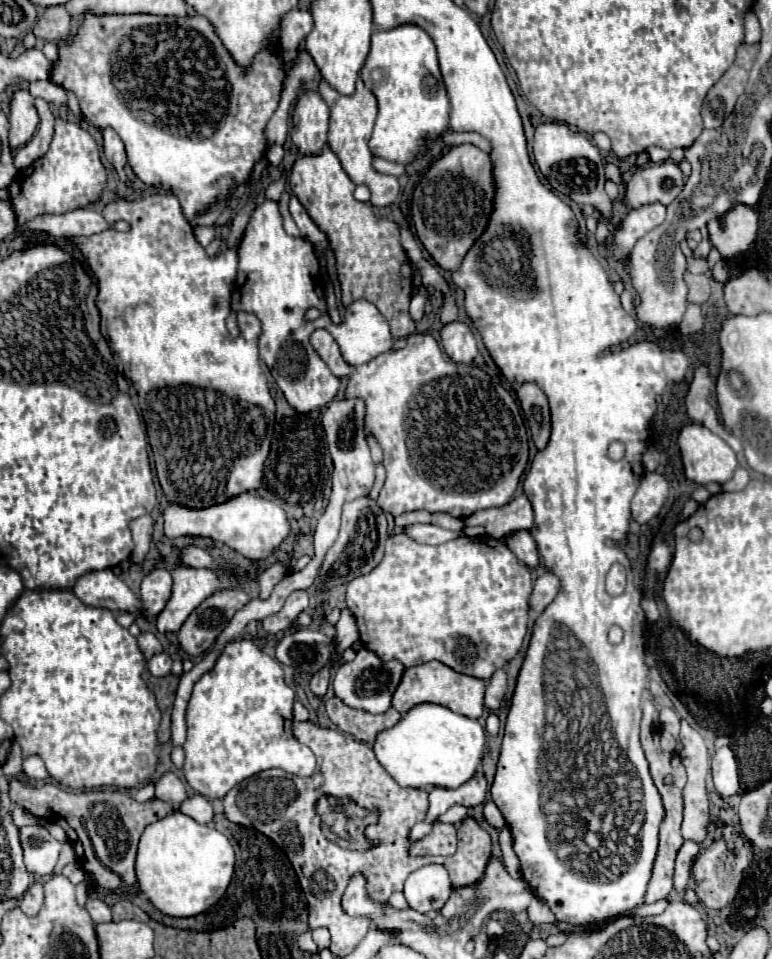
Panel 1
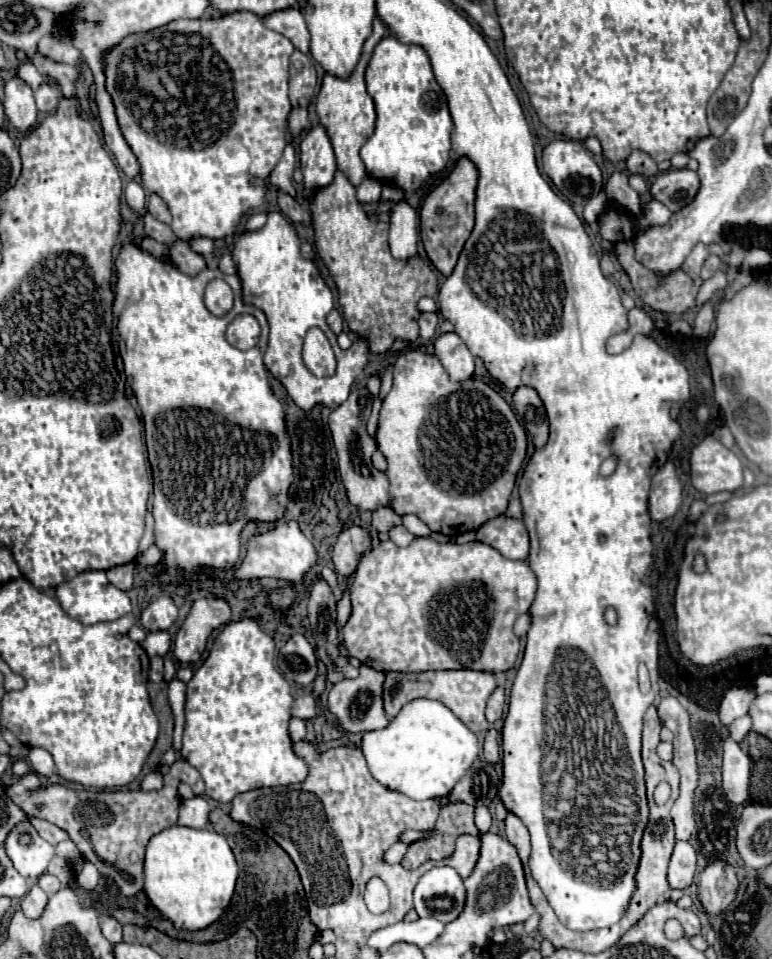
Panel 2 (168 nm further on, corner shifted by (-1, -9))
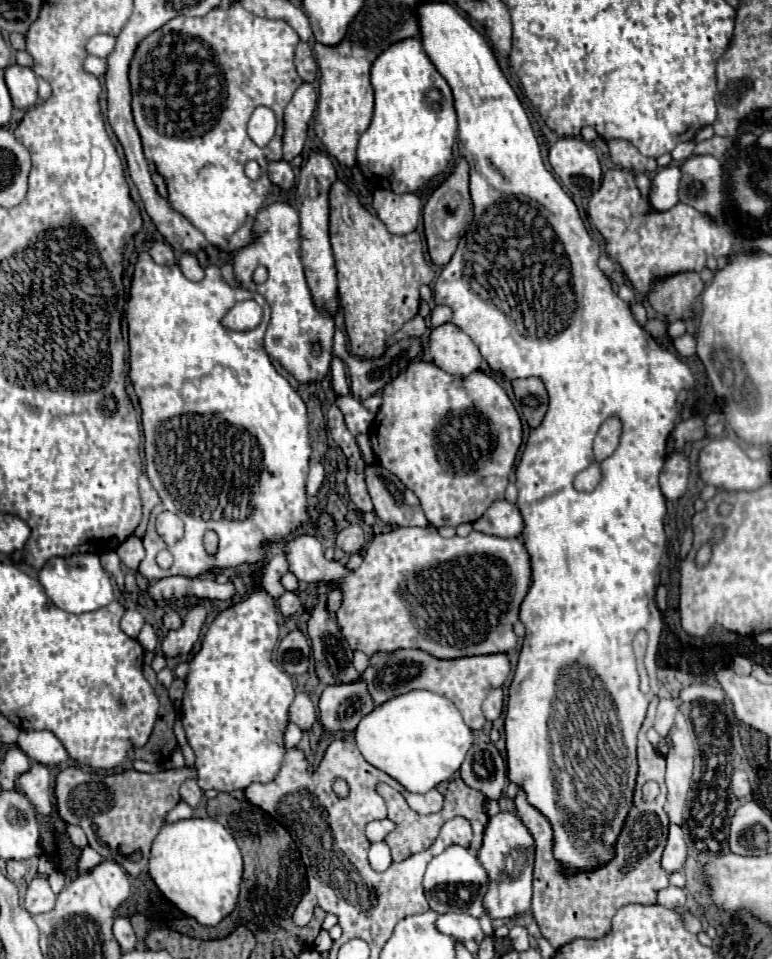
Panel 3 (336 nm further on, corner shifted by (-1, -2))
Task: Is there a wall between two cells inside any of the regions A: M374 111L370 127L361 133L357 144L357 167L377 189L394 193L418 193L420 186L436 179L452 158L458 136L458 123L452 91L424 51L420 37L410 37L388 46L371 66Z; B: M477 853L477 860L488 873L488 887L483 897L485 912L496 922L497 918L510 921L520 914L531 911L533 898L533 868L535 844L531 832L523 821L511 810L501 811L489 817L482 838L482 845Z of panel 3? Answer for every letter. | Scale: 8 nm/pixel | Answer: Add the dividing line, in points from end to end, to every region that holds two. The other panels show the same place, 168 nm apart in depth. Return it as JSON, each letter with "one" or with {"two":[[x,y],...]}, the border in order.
{"A":"one","B":"one"}

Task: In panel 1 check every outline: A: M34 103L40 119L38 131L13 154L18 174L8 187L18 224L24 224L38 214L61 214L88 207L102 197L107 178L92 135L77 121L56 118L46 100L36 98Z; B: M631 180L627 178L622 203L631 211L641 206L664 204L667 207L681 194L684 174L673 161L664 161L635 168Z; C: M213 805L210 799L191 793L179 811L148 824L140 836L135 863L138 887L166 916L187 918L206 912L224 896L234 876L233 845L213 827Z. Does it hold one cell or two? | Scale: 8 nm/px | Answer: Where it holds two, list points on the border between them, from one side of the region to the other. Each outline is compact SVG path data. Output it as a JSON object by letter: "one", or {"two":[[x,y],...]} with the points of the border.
{"A":{"two":[[56,118],[53,135],[46,151],[35,161],[18,170]]},"B":"one","C":{"two":[[179,811],[200,823],[212,826]]}}

